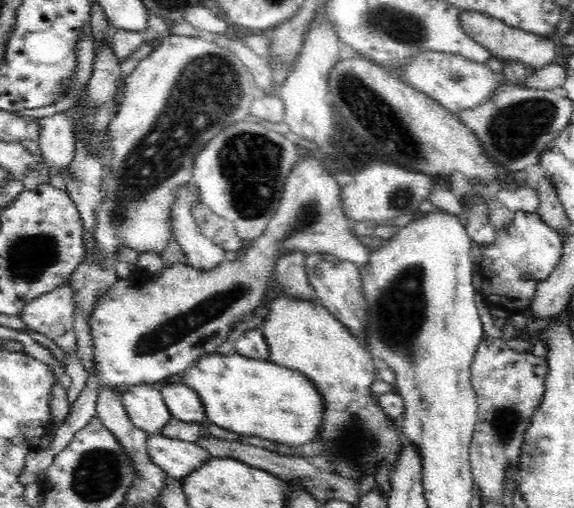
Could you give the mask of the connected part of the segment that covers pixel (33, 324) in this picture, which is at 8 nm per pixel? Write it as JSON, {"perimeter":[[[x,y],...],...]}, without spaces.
{"perimeter":[[[69,283],[27,303],[19,313],[31,332],[41,333],[55,350],[66,355],[76,351],[74,315],[75,292]]]}

